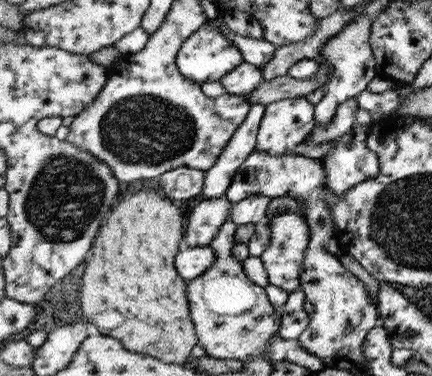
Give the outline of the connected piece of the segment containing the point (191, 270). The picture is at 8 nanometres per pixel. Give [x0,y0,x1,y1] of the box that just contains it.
[176,245,216,282]

